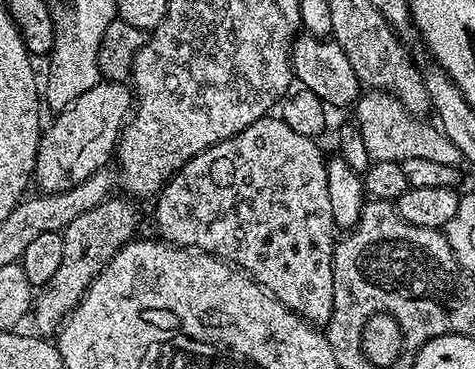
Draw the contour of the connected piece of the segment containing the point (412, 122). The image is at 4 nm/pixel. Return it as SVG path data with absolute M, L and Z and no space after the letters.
M368 90L354 104L353 111L354 122L358 123L361 129L361 137L365 137L365 149L369 149L372 160L376 163L404 163L413 157L441 161L441 165L459 163L455 158L453 141L449 141L449 137L445 137L445 133L434 122L418 115L410 115L401 105L401 101L397 101L397 97L393 97L387 91Z

